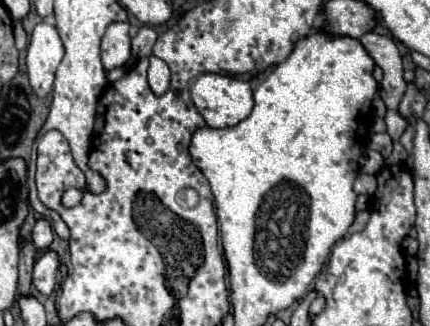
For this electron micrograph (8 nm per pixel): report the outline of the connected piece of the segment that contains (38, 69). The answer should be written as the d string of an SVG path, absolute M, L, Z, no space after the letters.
M43 21L35 25L27 47L27 75L39 99L53 89L57 65L63 59L63 43L53 23Z

